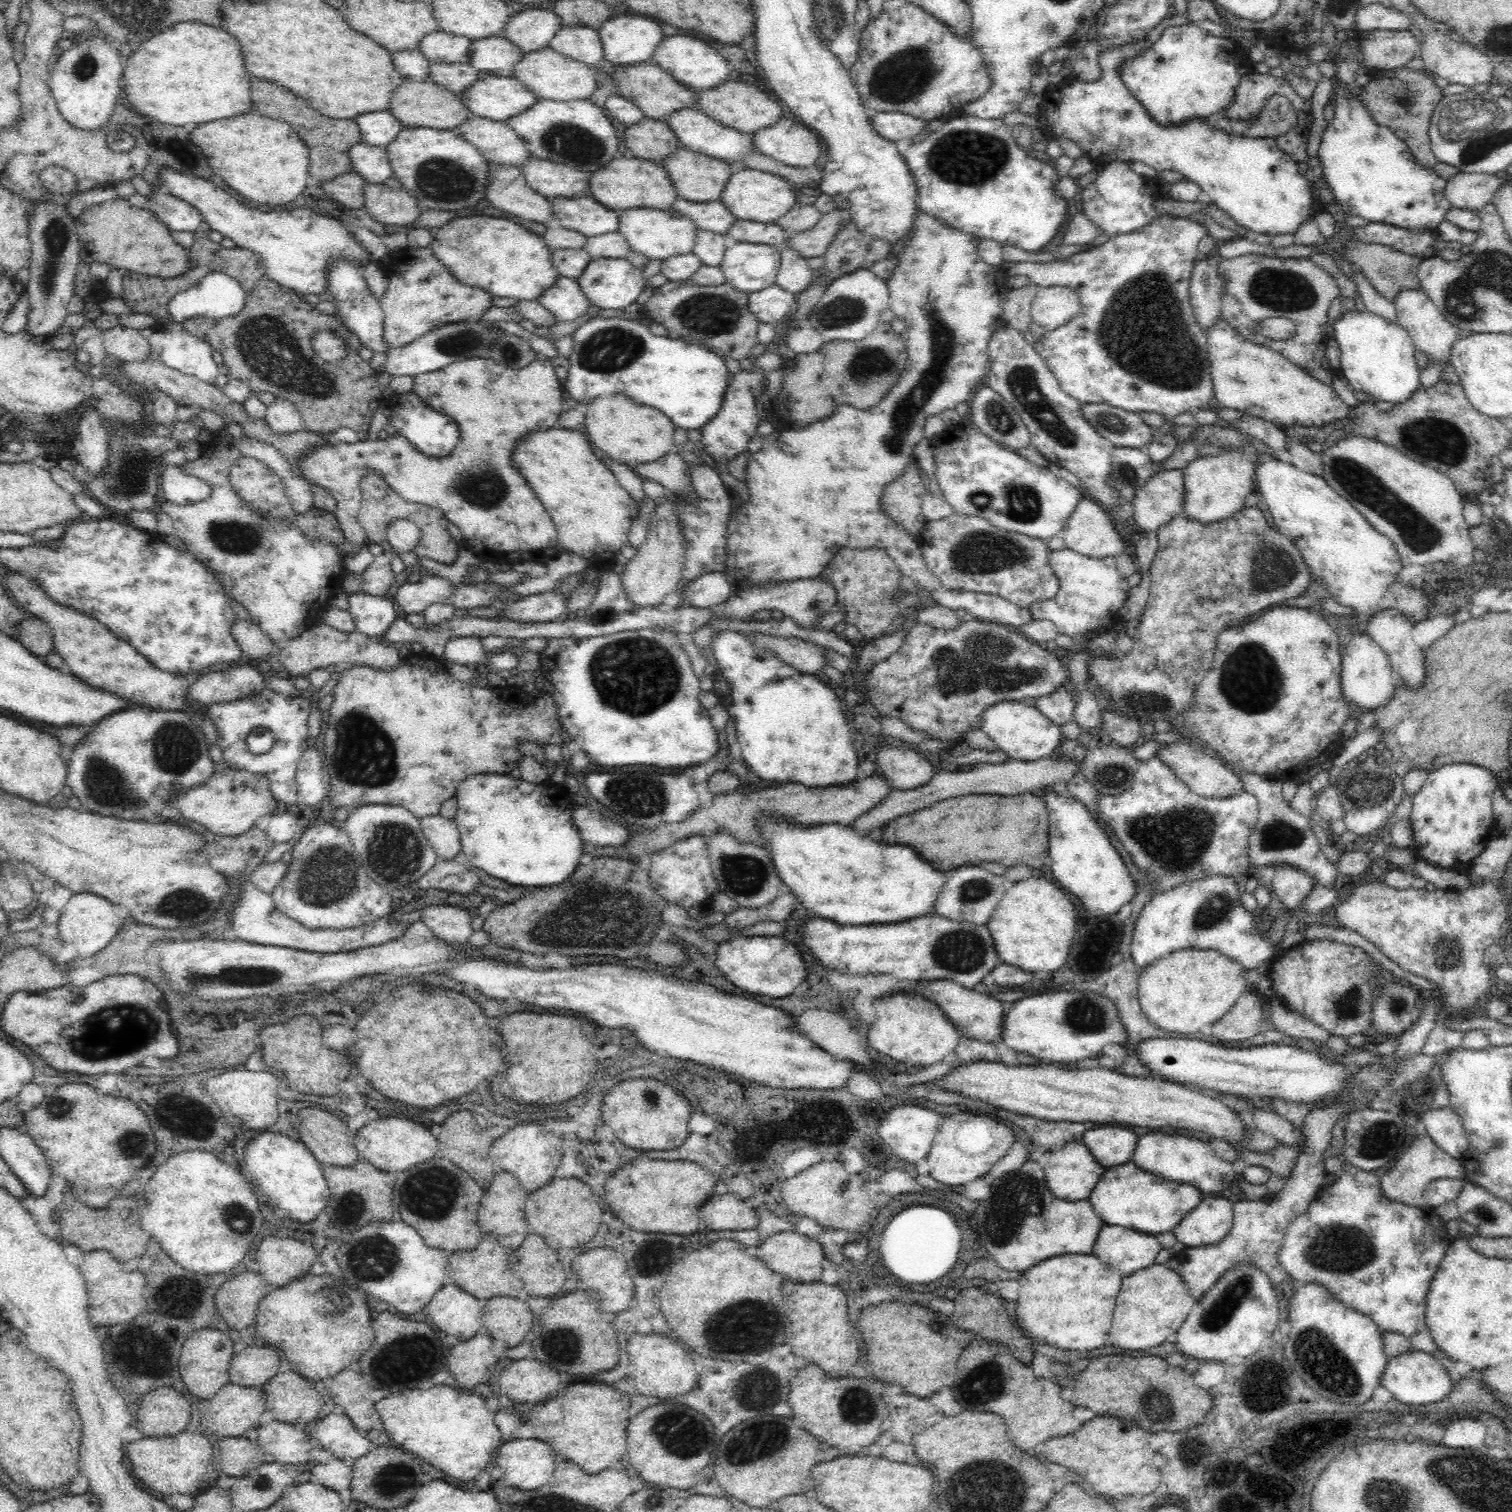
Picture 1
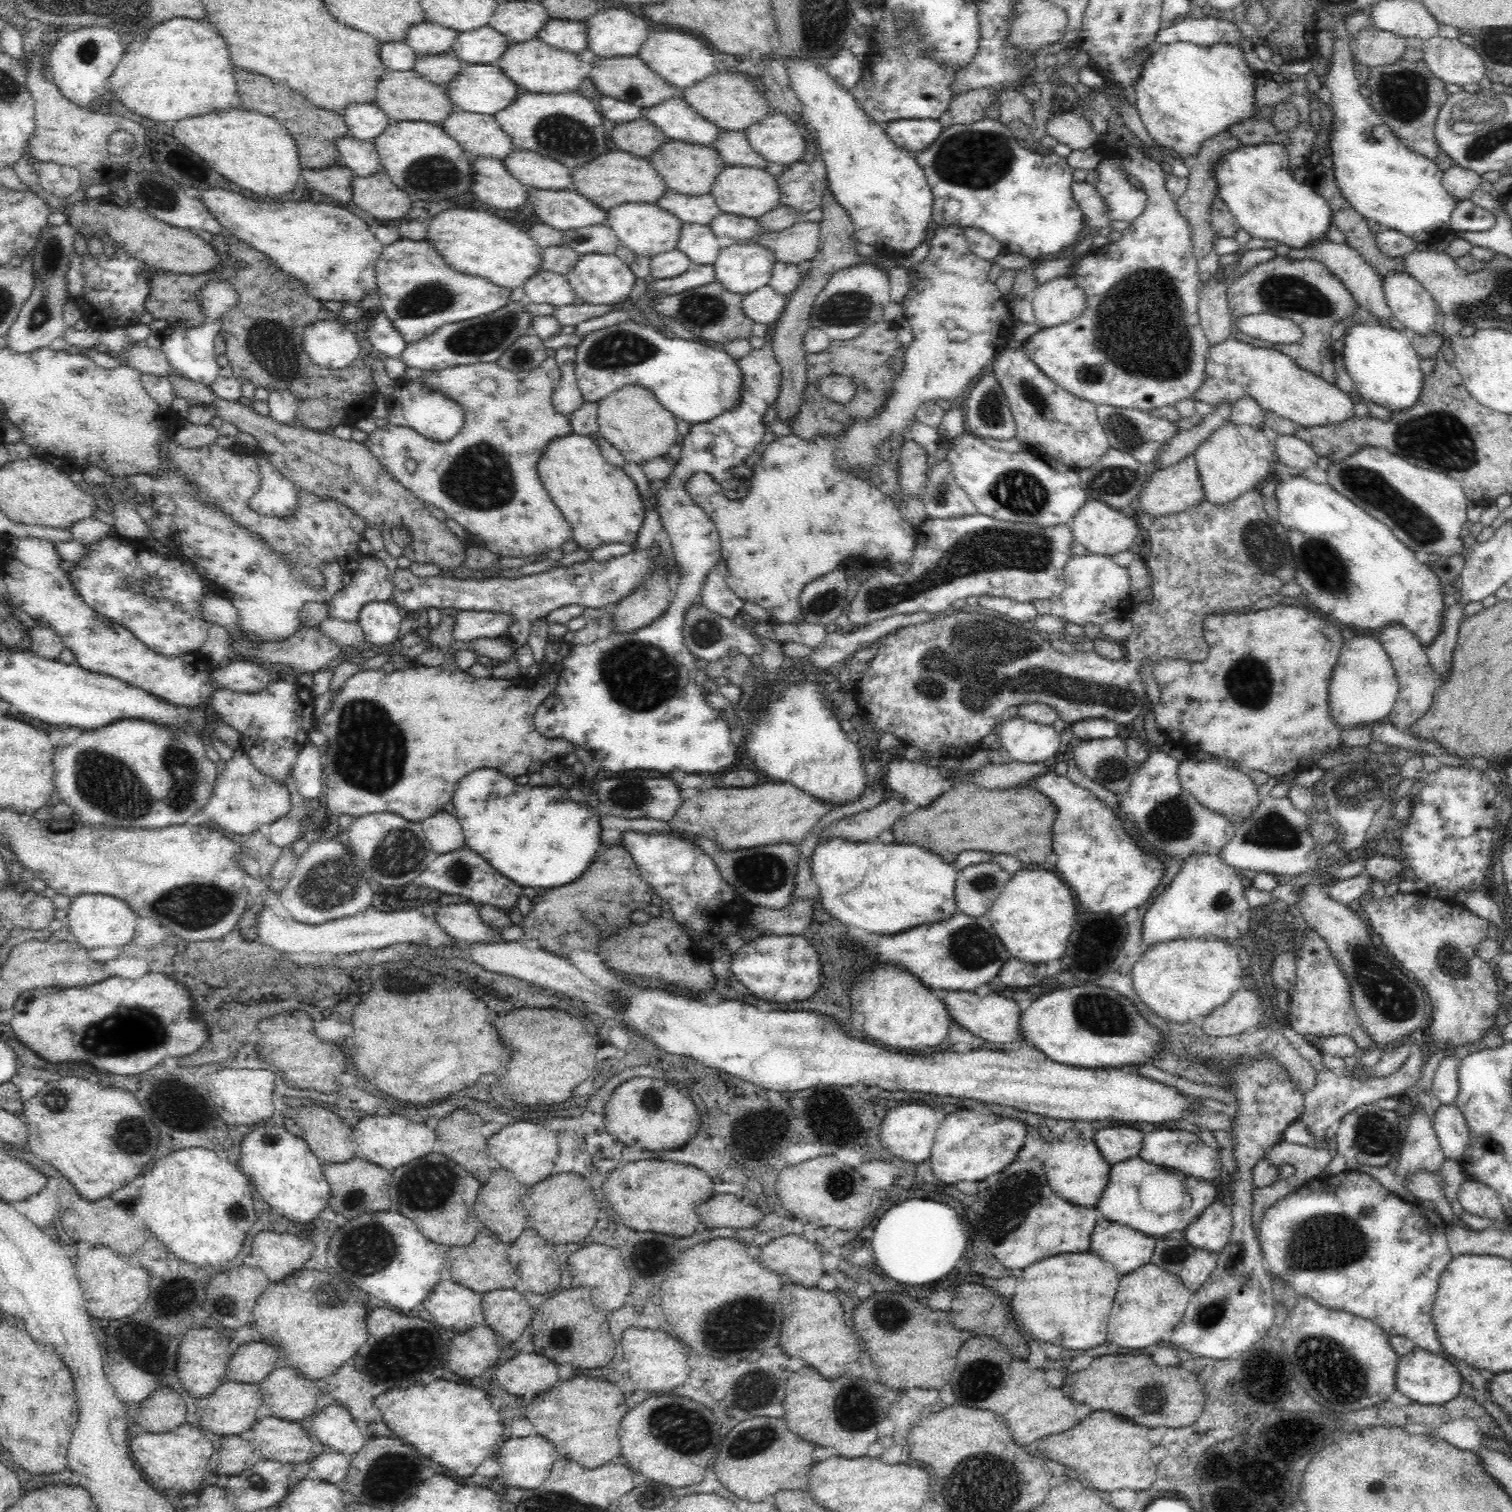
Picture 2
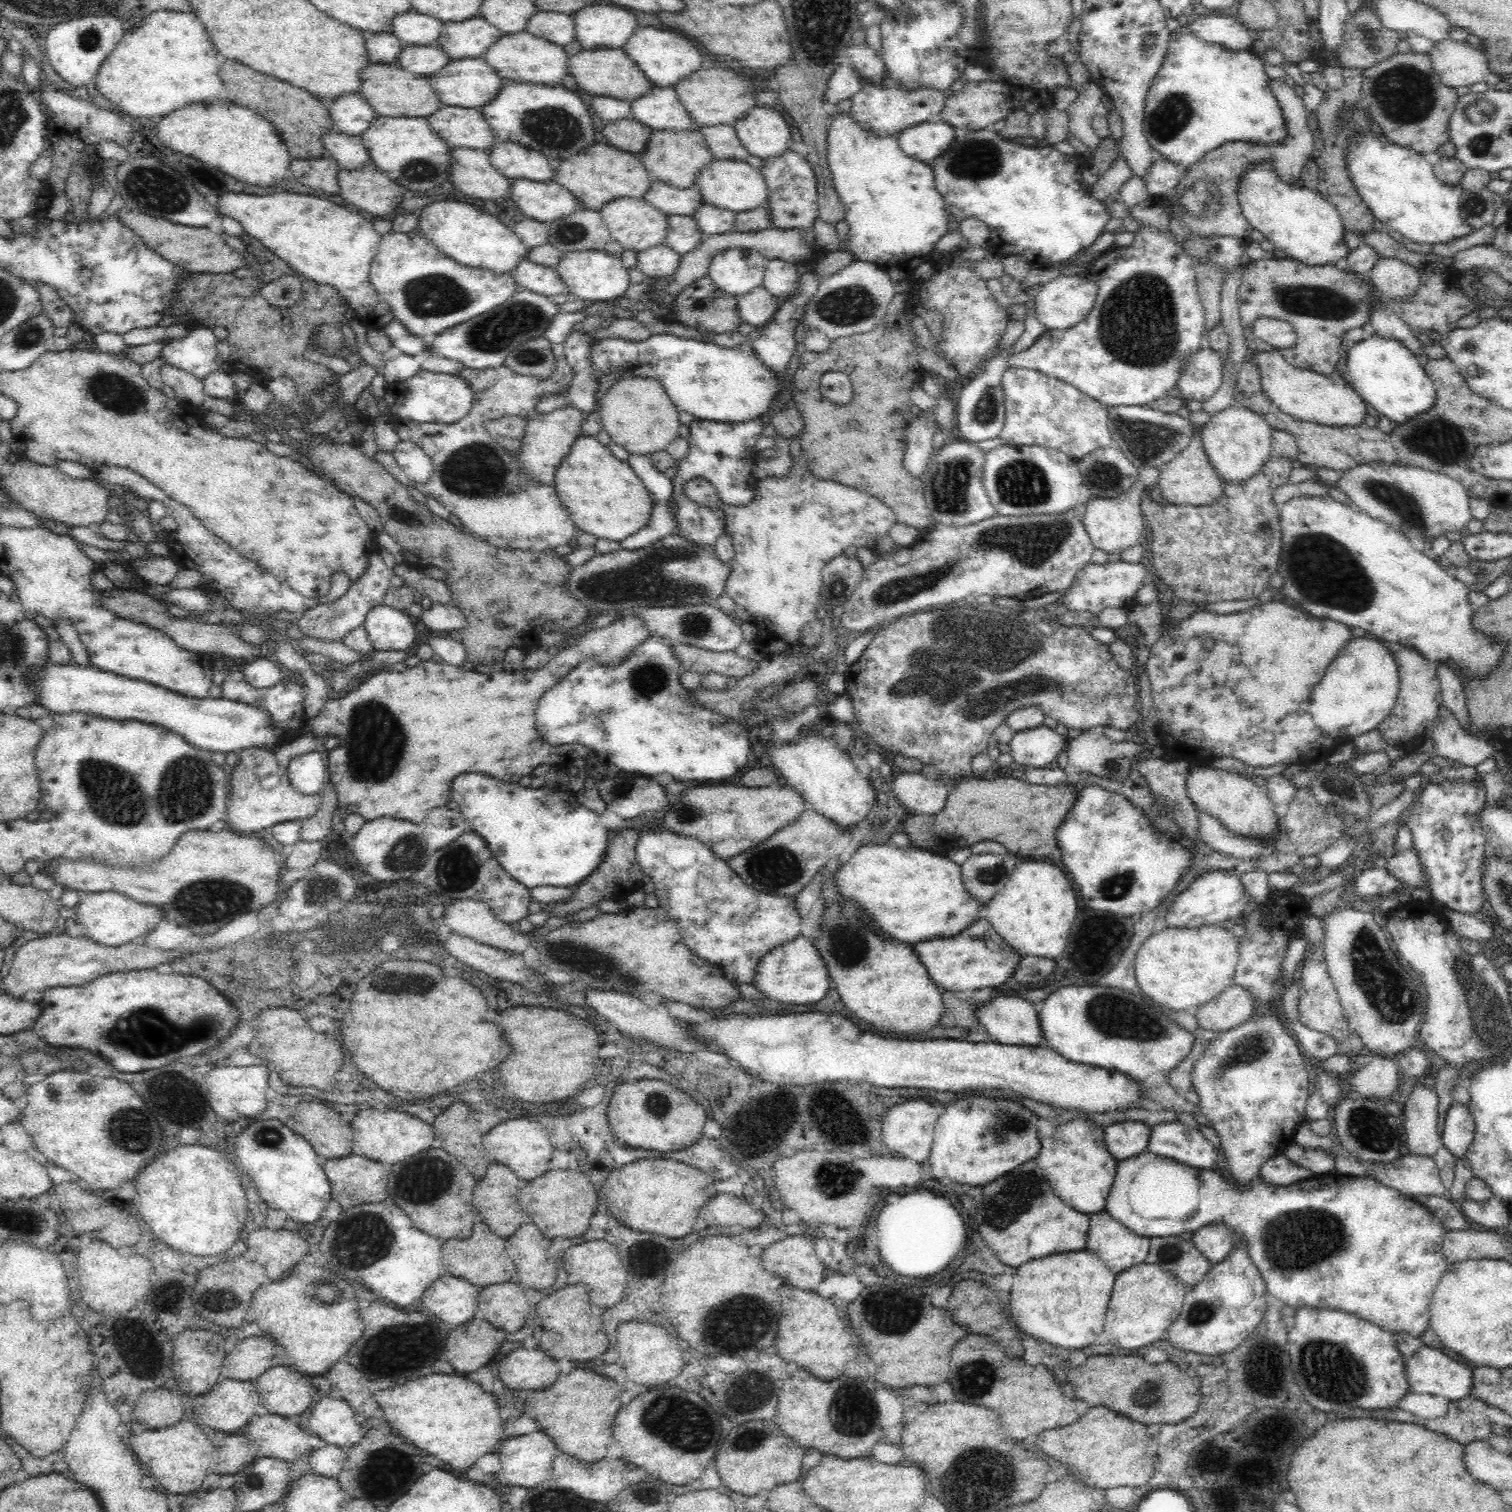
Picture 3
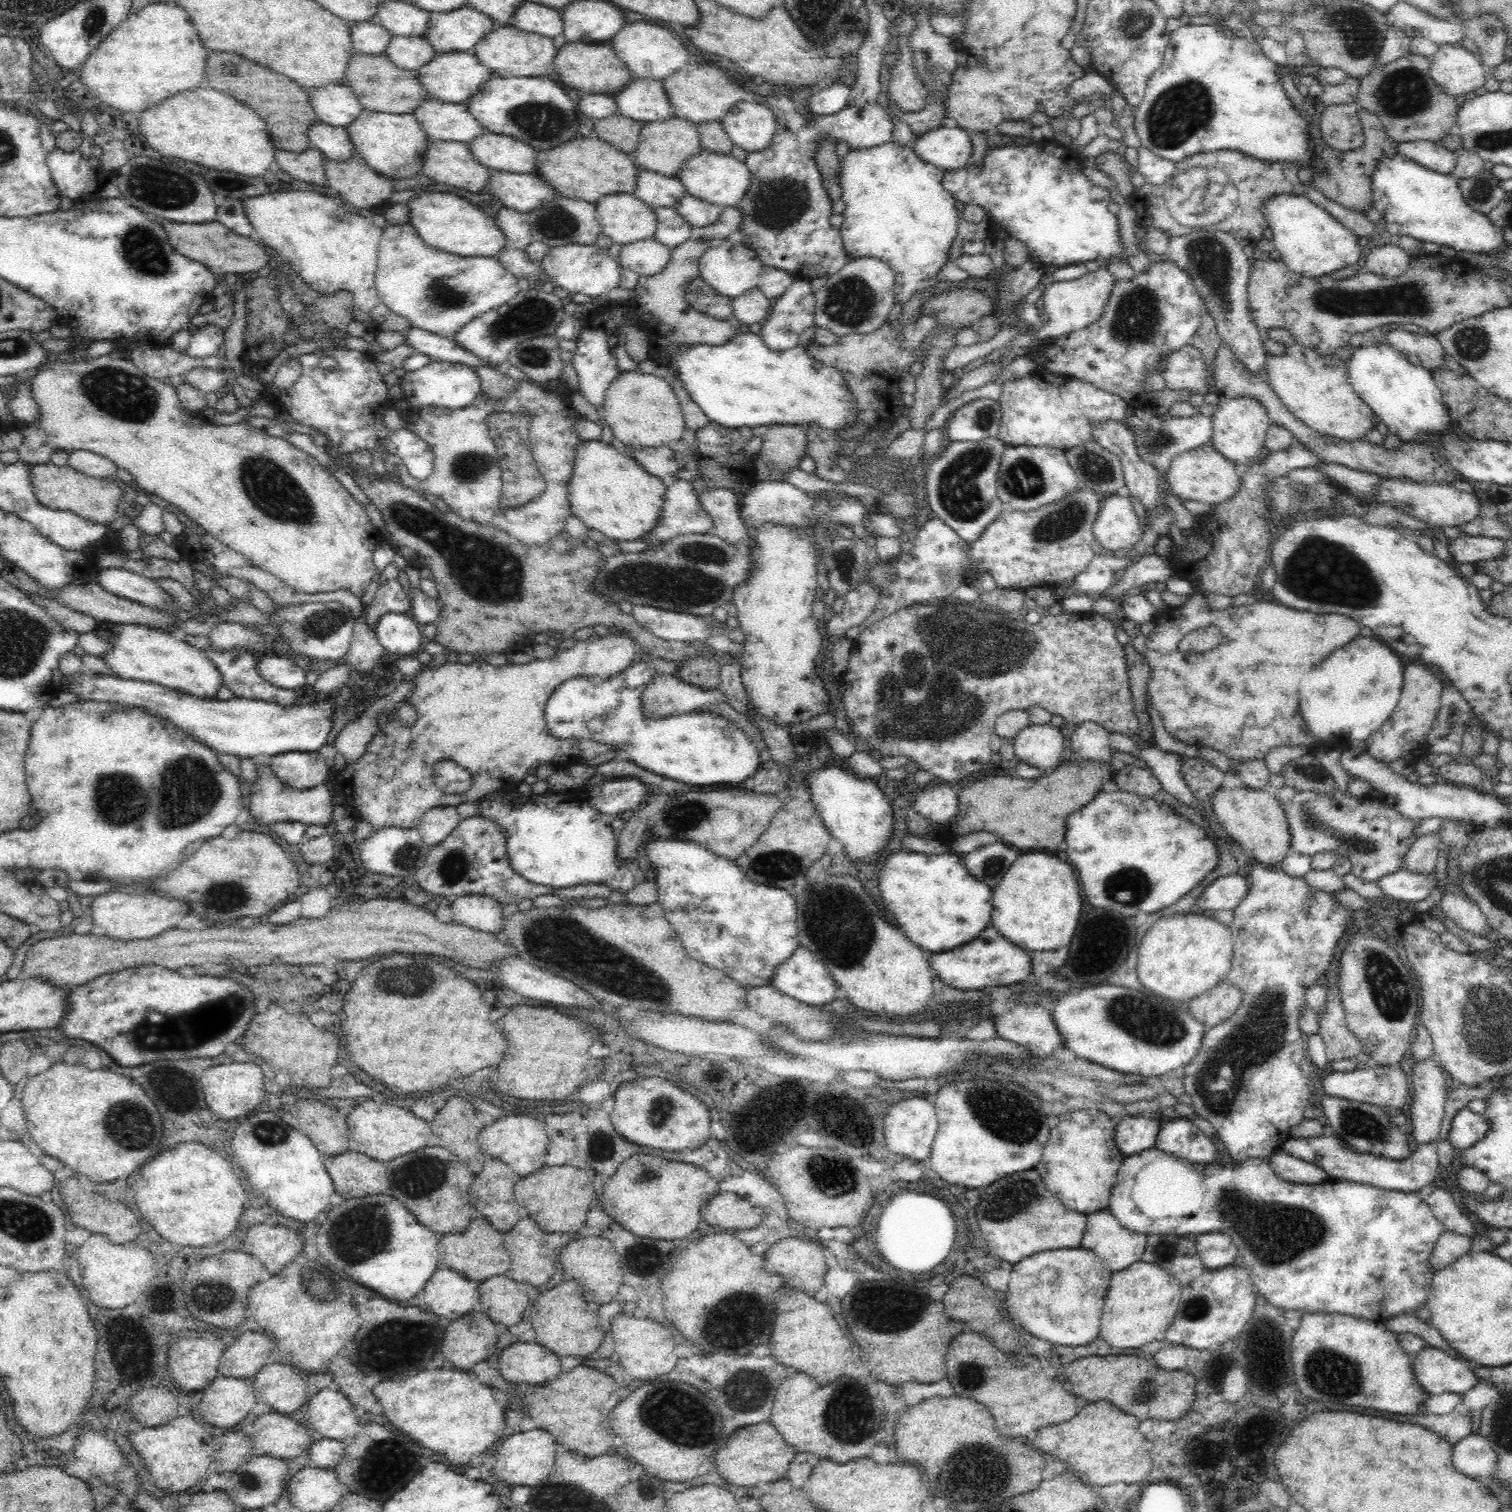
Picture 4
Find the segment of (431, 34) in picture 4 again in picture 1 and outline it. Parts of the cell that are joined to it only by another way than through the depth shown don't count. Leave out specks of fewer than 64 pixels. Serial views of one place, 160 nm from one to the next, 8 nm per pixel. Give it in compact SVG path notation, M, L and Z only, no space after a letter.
M489 36L473 41L469 62L488 75L513 76L513 68L524 56L523 50L504 36Z

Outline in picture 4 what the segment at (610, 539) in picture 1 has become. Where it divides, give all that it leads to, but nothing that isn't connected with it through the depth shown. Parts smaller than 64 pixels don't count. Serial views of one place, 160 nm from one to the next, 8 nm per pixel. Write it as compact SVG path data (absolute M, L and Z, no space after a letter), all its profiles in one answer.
M600 440L581 443L576 450L572 474L568 480L568 502L570 512L578 517L588 529L594 529L613 541L642 538L658 520L666 492L663 479L650 474L636 459L618 453L613 446Z

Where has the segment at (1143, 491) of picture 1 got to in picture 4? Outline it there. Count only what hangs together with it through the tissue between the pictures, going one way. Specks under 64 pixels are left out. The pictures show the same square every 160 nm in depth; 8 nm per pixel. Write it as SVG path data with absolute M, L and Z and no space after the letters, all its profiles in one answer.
M1210 445L1181 453L1172 460L1168 470L1165 471L1170 494L1175 495L1181 501L1196 500L1196 502L1202 501L1211 506L1224 502L1232 498L1240 486L1240 479L1236 475L1234 466L1234 463L1222 457L1222 454Z

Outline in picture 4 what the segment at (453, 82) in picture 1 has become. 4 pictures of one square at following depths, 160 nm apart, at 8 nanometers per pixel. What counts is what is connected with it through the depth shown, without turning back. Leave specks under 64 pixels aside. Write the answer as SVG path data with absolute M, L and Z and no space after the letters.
M393 36L386 54L398 68L418 70L427 65L437 52L424 36Z

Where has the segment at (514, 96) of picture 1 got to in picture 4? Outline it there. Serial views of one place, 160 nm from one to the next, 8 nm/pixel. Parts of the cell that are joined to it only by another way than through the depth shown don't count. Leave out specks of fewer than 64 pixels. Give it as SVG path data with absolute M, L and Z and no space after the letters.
M473 51L436 53L427 65L421 66L417 70L417 73L420 84L428 92L430 98L452 104L467 104L468 100L472 100L471 98L494 74L487 66L480 64Z

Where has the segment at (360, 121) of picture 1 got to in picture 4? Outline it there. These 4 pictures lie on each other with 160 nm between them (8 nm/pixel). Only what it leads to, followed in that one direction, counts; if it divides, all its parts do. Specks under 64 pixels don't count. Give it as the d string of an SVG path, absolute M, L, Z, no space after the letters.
M346 83L309 88L306 91L317 120L330 126L346 129L364 110L353 88Z

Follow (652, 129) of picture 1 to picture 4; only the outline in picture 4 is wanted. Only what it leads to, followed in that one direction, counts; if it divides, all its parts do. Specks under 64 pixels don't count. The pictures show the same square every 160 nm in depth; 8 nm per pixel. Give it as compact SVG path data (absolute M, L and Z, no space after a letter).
M616 113L596 122L594 132L590 134L595 134L622 152L632 153L637 149L642 125L640 121Z

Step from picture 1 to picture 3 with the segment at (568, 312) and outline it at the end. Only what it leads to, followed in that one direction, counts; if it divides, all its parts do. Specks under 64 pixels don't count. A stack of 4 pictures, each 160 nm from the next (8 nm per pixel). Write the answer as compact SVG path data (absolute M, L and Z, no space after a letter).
M529 258L522 259L511 275L518 286L548 298L566 292L564 281L556 268L532 262Z

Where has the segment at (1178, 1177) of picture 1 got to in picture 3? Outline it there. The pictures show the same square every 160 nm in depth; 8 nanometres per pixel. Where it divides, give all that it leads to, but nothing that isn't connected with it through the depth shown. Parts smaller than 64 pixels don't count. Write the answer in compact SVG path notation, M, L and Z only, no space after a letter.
M1179 1120L1153 1126L1146 1150L1192 1168L1216 1168L1217 1148L1202 1135L1201 1130Z

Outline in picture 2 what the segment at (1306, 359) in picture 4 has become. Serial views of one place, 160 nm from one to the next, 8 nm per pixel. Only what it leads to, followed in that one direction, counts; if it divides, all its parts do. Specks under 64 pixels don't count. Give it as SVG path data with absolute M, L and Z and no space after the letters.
M1229 337L1211 346L1205 368L1206 380L1193 398L1214 406L1224 403L1232 406L1242 397L1252 397L1264 412L1272 411L1305 427L1335 425L1355 415L1353 402L1346 393L1308 373L1287 354L1265 345L1247 344Z

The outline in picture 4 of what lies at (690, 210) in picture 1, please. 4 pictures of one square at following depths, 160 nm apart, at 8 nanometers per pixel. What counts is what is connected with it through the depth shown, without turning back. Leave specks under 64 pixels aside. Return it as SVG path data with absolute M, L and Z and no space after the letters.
M638 166L633 195L652 208L674 207L687 194L678 177L664 177L660 173Z

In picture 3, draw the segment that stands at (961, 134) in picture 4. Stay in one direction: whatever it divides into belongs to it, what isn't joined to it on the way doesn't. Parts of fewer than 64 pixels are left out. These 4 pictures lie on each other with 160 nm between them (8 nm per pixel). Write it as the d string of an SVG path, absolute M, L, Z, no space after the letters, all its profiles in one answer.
M924 121L900 130L895 136L904 154L928 163L948 150L954 140L954 127L946 121Z

